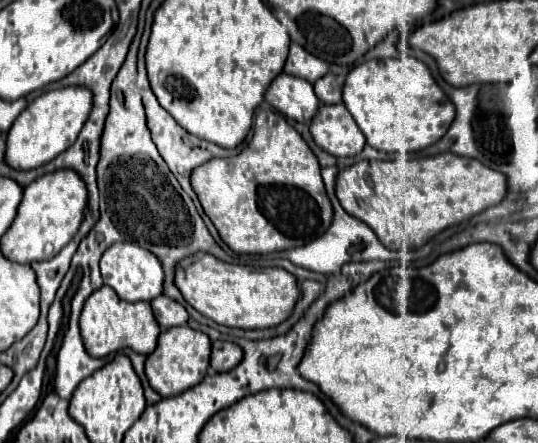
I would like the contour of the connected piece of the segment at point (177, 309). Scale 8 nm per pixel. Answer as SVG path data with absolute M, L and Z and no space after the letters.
M167 296L155 298L151 302L151 306L153 306L153 312L155 312L157 322L161 324L161 330L175 328L175 326L185 326L189 322L187 310L179 302L175 302L175 300L167 298Z

